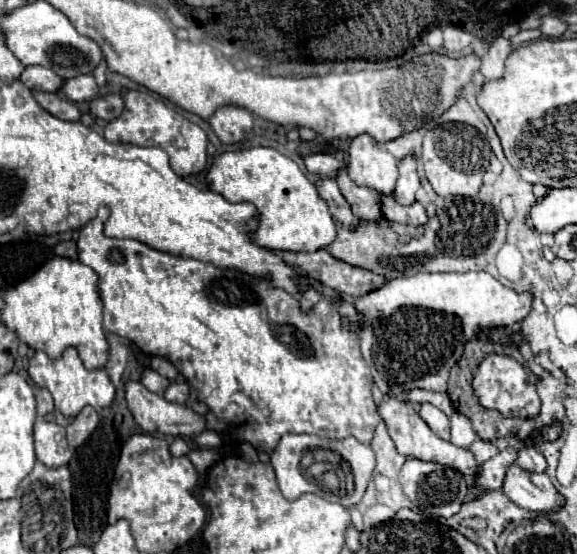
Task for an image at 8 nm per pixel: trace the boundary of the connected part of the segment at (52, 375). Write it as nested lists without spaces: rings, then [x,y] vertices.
[[[66,349],[60,359],[50,359],[46,353],[38,351],[28,363],[28,375],[38,385],[52,393],[56,409],[66,417],[76,417],[82,407],[90,405],[96,411],[108,407],[114,401],[114,385],[110,383],[104,369],[86,369],[76,349]]]

